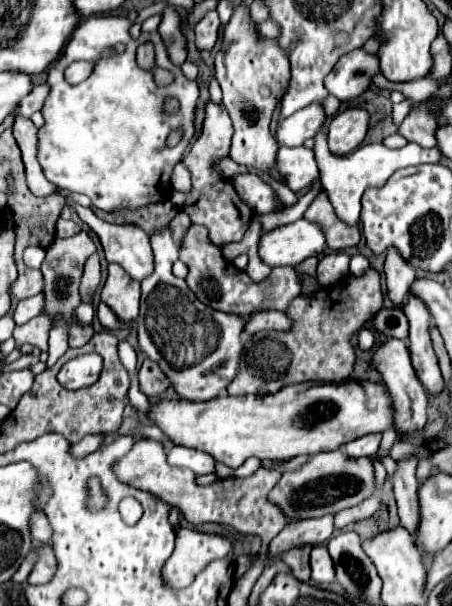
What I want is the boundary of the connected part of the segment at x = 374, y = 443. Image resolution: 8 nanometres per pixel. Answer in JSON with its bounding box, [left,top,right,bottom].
[344,433,380,457]

